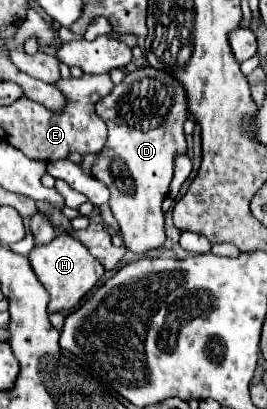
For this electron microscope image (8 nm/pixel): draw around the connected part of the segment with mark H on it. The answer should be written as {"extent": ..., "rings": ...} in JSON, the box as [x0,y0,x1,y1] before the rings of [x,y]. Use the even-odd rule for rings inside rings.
{"extent":[29,235,105,313],"rings":[[[57,235],[51,243],[35,247],[29,253],[29,261],[37,279],[41,281],[41,285],[47,289],[51,297],[47,309],[49,313],[57,313],[57,311],[73,313],[105,273],[103,265],[83,247],[81,241],[77,241],[71,235]]]}

